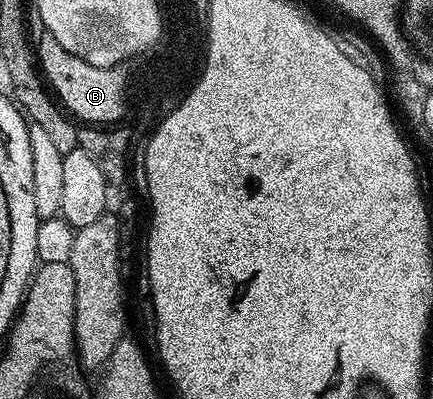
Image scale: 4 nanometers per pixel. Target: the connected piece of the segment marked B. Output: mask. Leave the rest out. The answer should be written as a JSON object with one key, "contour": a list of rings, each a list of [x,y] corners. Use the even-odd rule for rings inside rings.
{"contour":[[[44,33],[41,36],[40,44],[37,42],[34,47],[38,70],[59,106],[84,125],[119,124],[126,115],[121,110],[122,73],[90,65],[90,61],[82,61],[82,57],[62,49],[62,45],[58,45],[52,35]]]}

